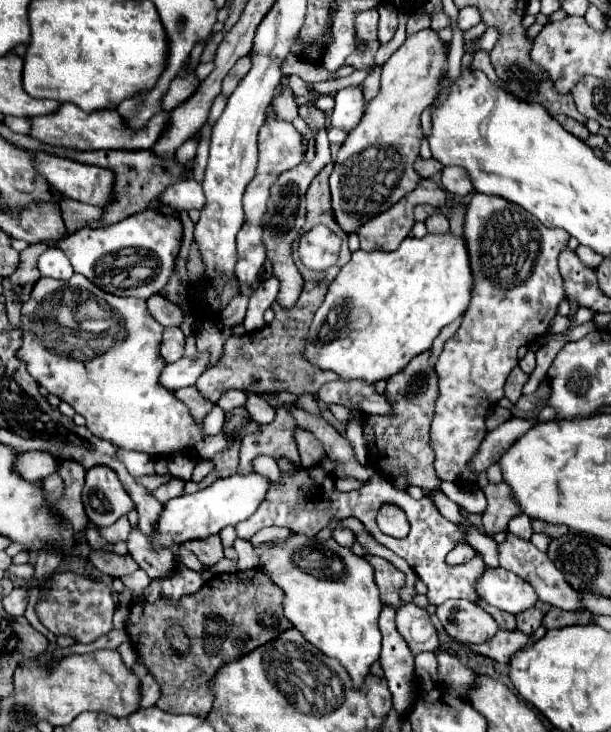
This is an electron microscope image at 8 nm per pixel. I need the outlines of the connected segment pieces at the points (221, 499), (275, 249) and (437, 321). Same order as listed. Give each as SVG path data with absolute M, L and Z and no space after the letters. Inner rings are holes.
M250 472L250 474L234 474L228 478L218 478L214 484L210 484L204 490L198 490L194 494L184 494L180 498L172 498L168 504L164 504L164 516L160 516L160 522L156 522L154 544L166 548L172 542L182 544L184 540L208 538L212 534L218 534L224 526L236 526L238 522L248 520L258 510L270 486L272 482L268 476Z
M320 128L316 132L316 146L314 146L314 158L306 162L306 166L296 166L280 176L280 180L272 186L272 196L268 200L268 212L264 214L264 242L268 248L268 258L272 260L274 274L280 280L280 292L278 292L278 302L282 306L292 306L296 302L296 296L300 296L302 288L302 276L292 260L292 240L300 234L304 226L304 216L306 216L306 190L312 178L328 164L332 162L328 138L326 138L326 128Z
M426 234L424 238L408 236L396 250L356 250L350 262L338 272L332 286L328 288L326 300L314 314L310 324L306 356L312 364L324 370L334 370L342 380L364 378L378 382L400 372L414 356L430 350L434 338L444 326L462 318L468 310L474 288L474 276L470 268L470 256L464 236ZM346 316L346 326L338 328L338 318Z

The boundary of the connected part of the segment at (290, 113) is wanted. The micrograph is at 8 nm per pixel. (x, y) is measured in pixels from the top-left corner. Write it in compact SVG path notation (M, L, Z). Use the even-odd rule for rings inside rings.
M290 76L282 78L282 84L280 84L282 92L280 92L280 96L276 96L272 100L272 108L274 108L276 116L280 116L284 120L294 120L298 116L298 104L294 102L296 98L294 98L294 92L292 92L288 80L290 80Z

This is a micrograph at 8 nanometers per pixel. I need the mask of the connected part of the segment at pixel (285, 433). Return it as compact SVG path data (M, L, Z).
M286 406L276 408L276 418L270 424L258 424L256 432L242 438L238 472L250 472L252 458L258 454L268 454L272 458L288 456L290 460L300 464L298 444L294 440L296 428L298 424L292 412Z

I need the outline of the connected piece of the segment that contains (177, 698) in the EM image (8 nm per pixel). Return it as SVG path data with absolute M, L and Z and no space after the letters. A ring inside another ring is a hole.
M264 568L248 572L226 572L210 578L202 590L184 594L178 602L158 598L156 602L136 600L130 604L126 634L136 648L138 660L160 684L160 700L156 706L172 714L206 716L212 708L212 694L206 682L214 672L242 654L274 640L280 632L292 628L292 622L282 610L284 592L268 578ZM180 626L190 640L188 654L176 654L166 630Z

